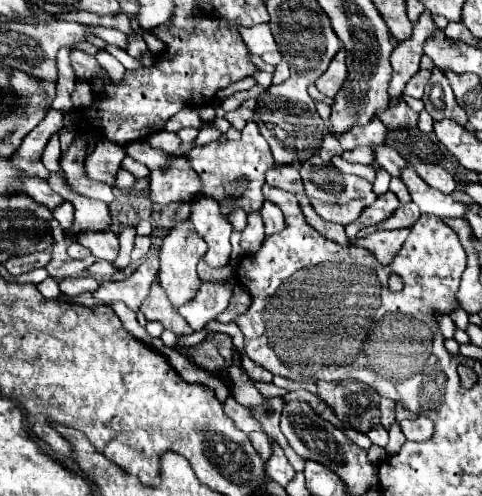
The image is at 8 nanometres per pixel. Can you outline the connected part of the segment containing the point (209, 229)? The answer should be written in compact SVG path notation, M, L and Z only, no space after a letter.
M192 201L190 221L200 237L208 243L208 253L204 261L210 267L224 267L230 259L230 233L232 225L220 215L220 205L216 201Z

